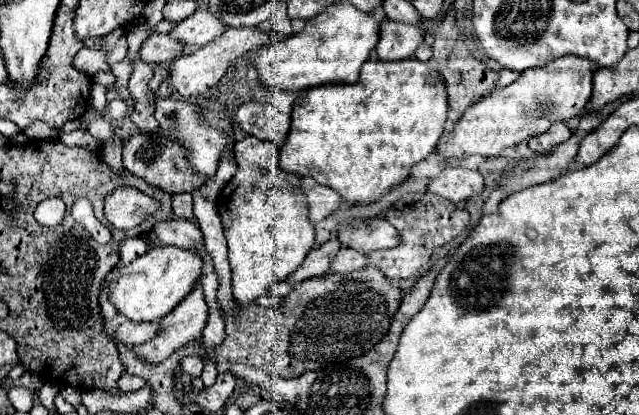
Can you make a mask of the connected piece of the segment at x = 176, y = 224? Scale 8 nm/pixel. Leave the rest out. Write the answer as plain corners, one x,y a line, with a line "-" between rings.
168,219
158,221
152,227
152,233
156,235
160,245
174,245
182,249
194,249
198,243
202,243
202,231
196,223
188,219

